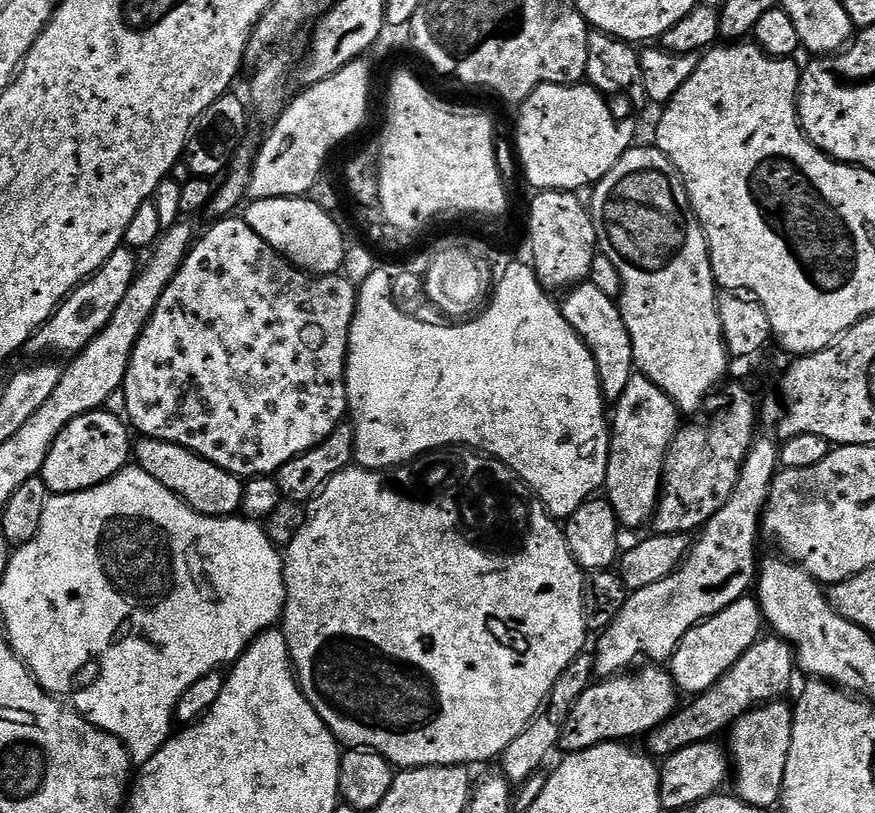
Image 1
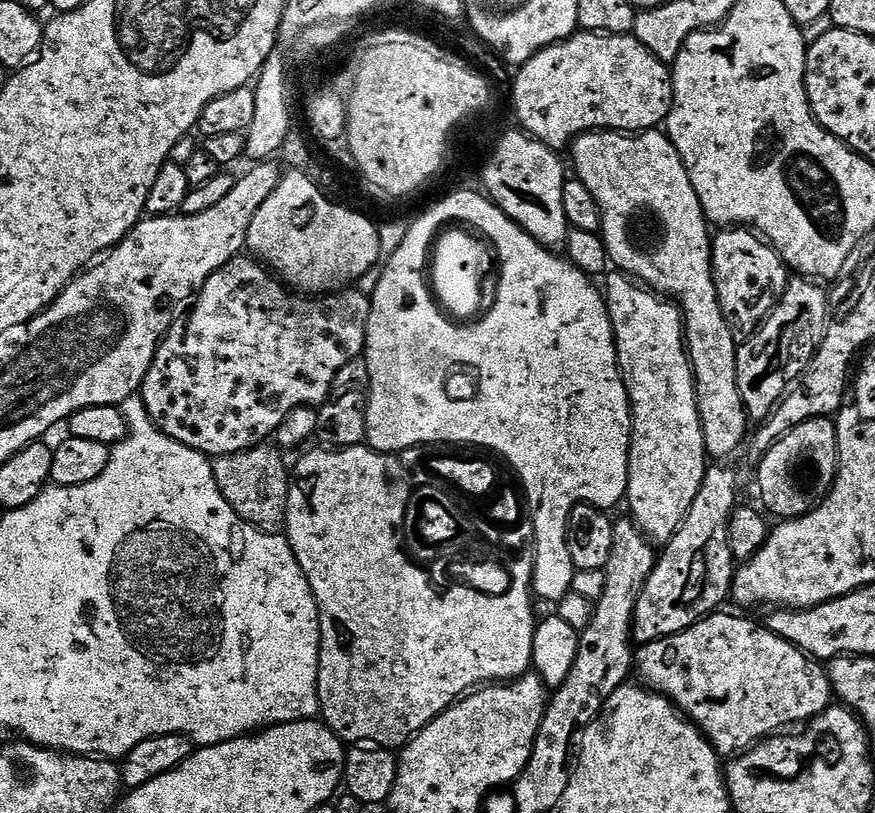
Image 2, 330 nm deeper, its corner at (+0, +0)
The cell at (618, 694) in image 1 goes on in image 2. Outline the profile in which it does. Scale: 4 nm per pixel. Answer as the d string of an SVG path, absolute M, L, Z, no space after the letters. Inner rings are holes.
M717 610L705 620L700 620L694 626L690 626L673 636L667 636L649 644L639 645L634 652L634 668L637 673L640 671L641 678L639 677L639 679L651 691L659 692L661 696L668 697L699 728L700 733L710 741L712 749L717 754L724 758L735 758L741 752L746 752L749 748L753 748L761 740L767 740L769 736L775 736L783 733L785 730L791 729L788 728L791 724L801 723L800 725L803 725L805 722L813 720L815 716L822 714L833 703L834 693L832 684L828 681L827 671L819 663L809 659L801 648L796 647L796 645L790 642L786 642L782 638L778 638L778 634L771 632L763 623L755 624L752 620L743 620L740 616L731 616L730 613L724 611Z

